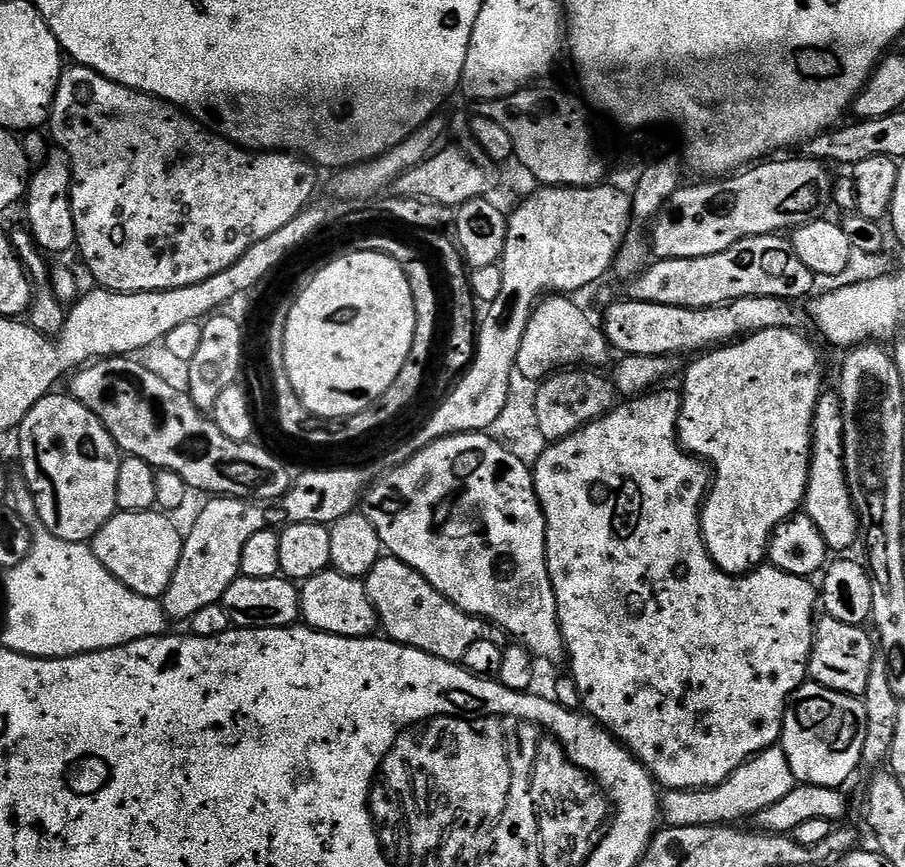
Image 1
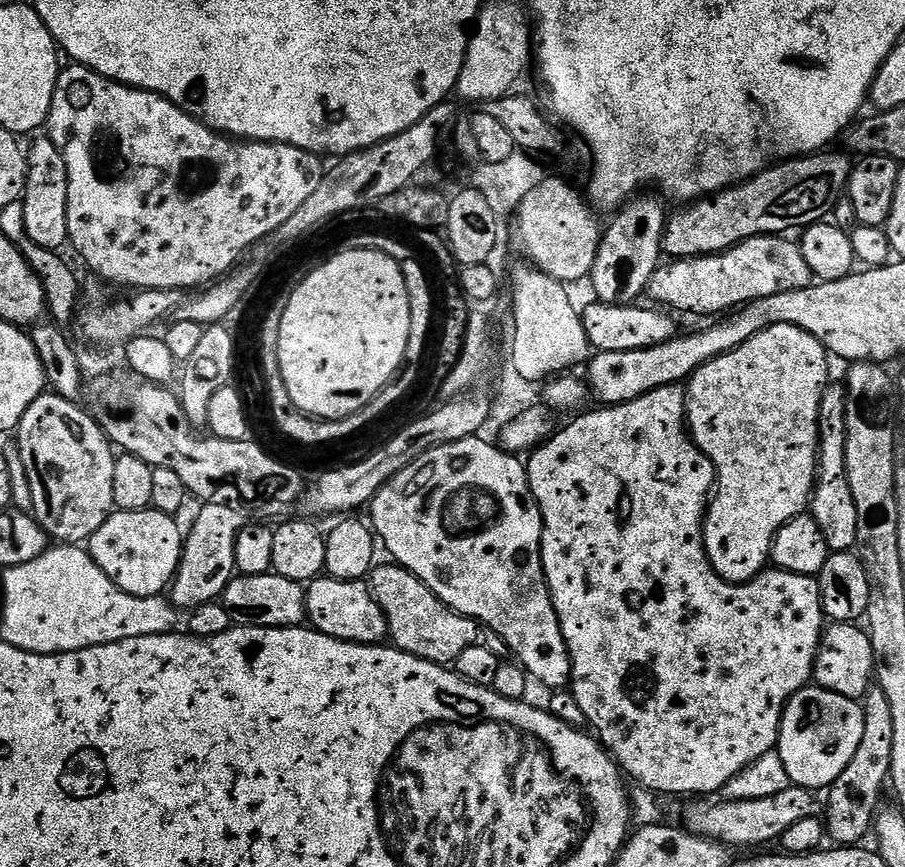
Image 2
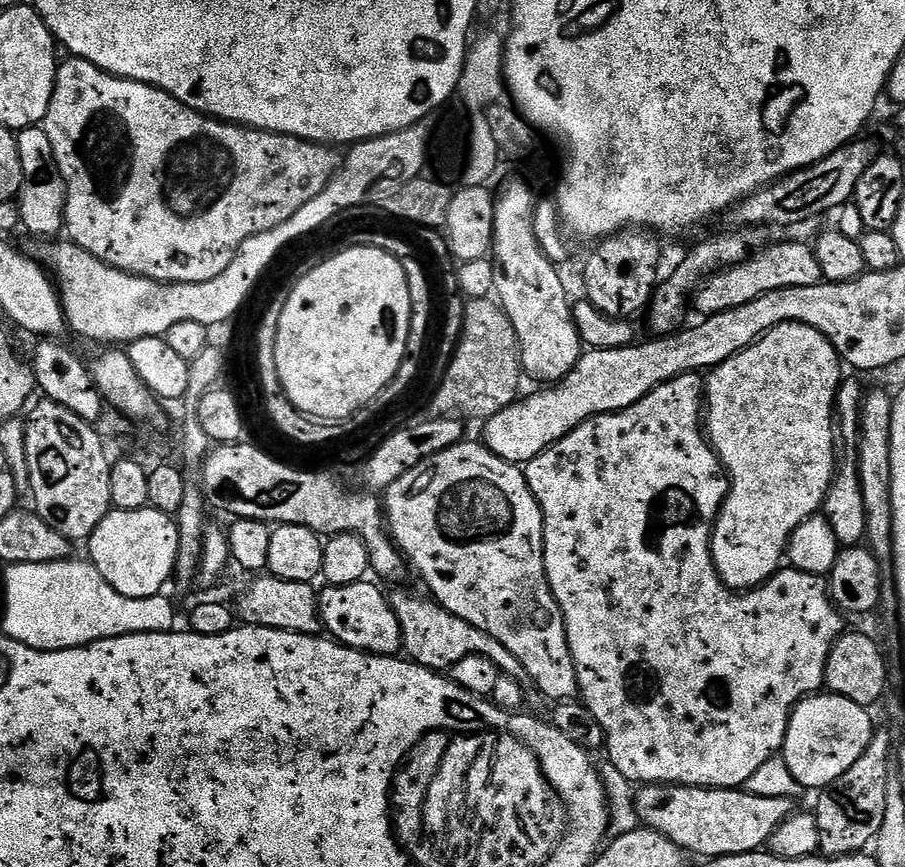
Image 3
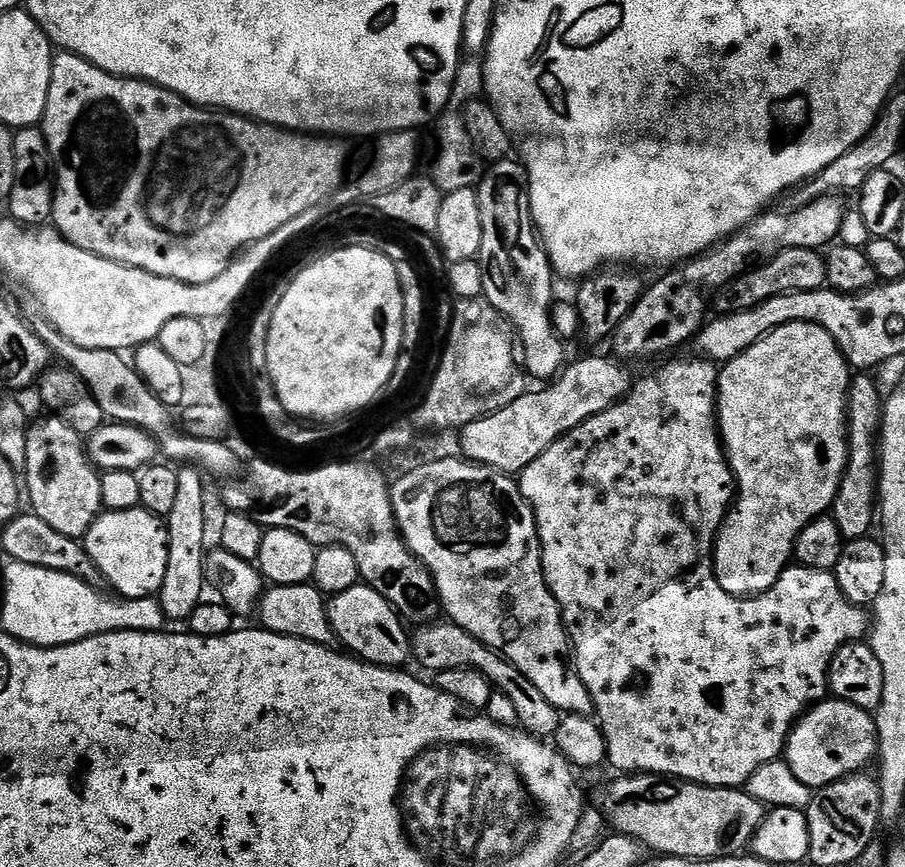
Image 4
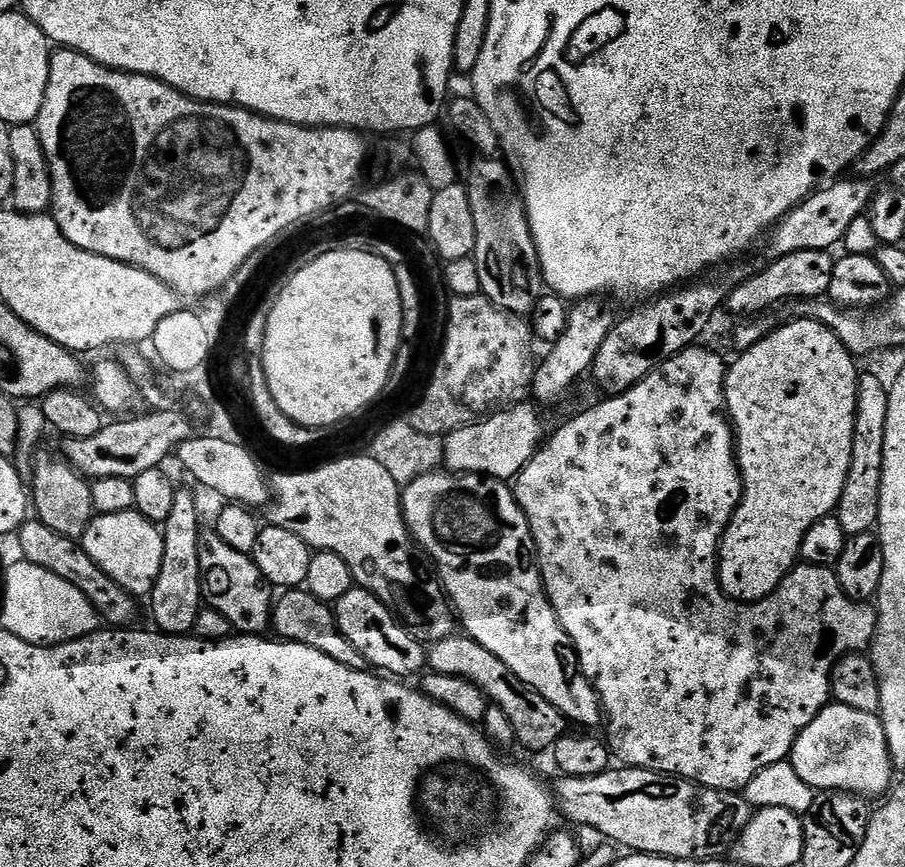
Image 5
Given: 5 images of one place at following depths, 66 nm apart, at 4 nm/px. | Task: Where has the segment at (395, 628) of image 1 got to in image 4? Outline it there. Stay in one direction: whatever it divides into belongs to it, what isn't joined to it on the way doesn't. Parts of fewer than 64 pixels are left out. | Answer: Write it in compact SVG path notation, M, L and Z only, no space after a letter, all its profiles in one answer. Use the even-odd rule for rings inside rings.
M433 622L415 629L414 635L411 637L414 660L417 660L429 674L455 668L478 670L492 683L495 691L506 694L506 698L510 698L510 703L514 706L515 713L518 714L516 724L519 727L541 738L555 737L562 713L554 706L550 706L550 702L546 702L546 698L542 698L538 686L534 686L534 682L530 682L530 678L526 678L526 674L522 674L522 670L518 670L518 666L511 664L503 652L495 652L490 646L476 640L474 634L458 627L457 624L440 623Z

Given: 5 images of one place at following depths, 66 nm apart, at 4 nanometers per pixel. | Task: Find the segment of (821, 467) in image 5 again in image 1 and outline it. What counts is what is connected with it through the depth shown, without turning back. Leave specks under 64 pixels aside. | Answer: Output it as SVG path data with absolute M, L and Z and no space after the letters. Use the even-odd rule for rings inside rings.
M791 328L762 329L759 332L753 332L735 342L713 347L703 354L697 355L695 357L697 360L689 366L688 373L684 376L684 388L682 387L680 401L680 421L676 430L681 445L693 456L707 461L714 473L710 480L708 495L705 496L700 509L700 531L704 534L704 545L708 547L708 552L716 567L730 573L731 576L743 576L745 572L752 572L755 568L761 567L768 554L768 543L772 537L772 531L786 517L801 511L804 503L804 495L808 489L808 467L812 461L812 419L814 410L820 401L822 385L820 385L820 356L812 349L811 342L800 335L804 334Z

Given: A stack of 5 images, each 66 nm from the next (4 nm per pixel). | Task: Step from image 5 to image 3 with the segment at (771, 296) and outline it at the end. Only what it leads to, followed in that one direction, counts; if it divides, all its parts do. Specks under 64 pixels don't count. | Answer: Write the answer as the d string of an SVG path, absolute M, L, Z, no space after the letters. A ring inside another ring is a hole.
M772 242L763 252L749 255L746 262L728 269L726 272L715 272L709 280L700 285L694 296L694 308L700 311L701 317L722 314L726 310L734 310L738 306L746 306L746 302L754 302L762 298L770 290L786 290L790 286L814 286L824 280L822 266L818 266L815 247L808 244L788 244L789 242Z

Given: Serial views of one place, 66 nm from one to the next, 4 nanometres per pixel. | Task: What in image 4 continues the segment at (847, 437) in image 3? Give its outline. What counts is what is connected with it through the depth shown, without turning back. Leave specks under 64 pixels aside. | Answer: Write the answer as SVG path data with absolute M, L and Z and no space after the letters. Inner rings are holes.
M868 374L853 375L848 382L848 469L844 471L836 501L830 509L830 515L838 522L838 530L843 534L845 541L865 539L878 520L878 441L881 423L882 397L873 377Z

